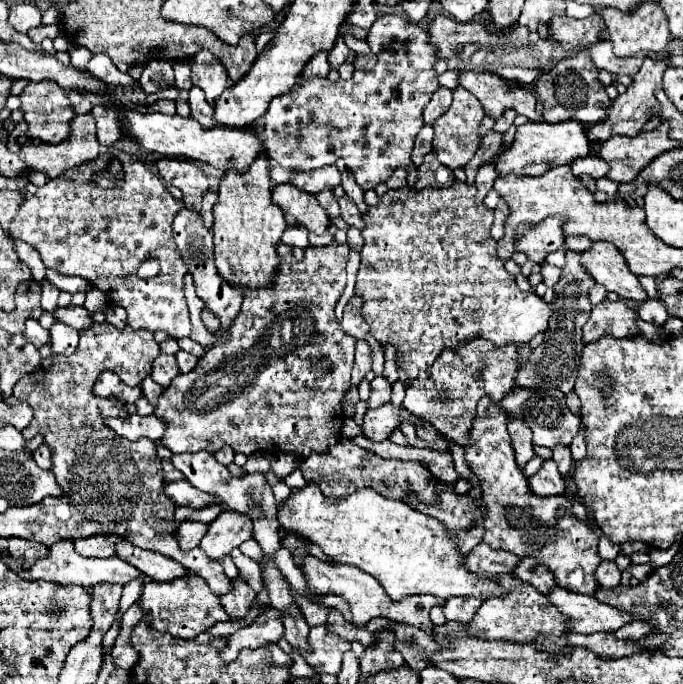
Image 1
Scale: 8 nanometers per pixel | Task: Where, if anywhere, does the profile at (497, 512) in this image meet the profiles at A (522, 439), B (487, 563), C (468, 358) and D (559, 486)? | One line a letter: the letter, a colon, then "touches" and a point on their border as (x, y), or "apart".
A: touches (511, 445)
B: touches (501, 550)
C: touches (468, 432)
D: touches (541, 495)

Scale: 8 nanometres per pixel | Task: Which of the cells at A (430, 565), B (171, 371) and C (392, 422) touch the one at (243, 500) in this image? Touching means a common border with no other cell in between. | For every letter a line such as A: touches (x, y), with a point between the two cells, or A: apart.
A: touches (277, 515)
B: apart
C: apart

